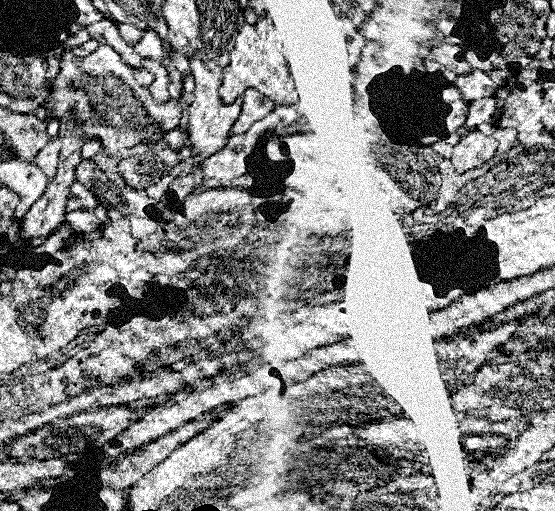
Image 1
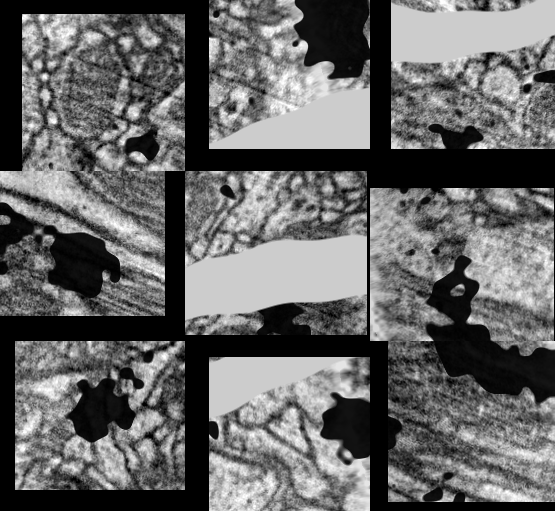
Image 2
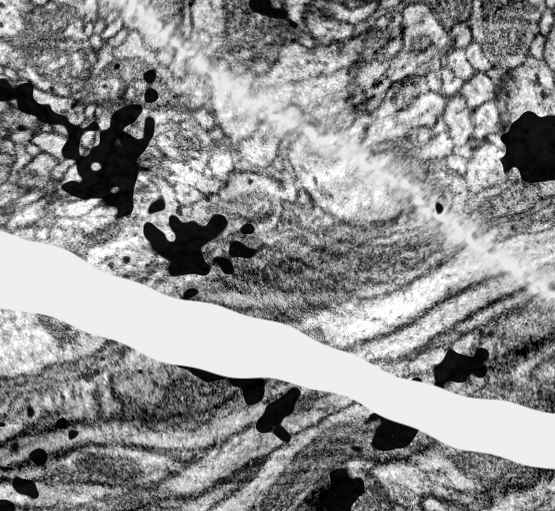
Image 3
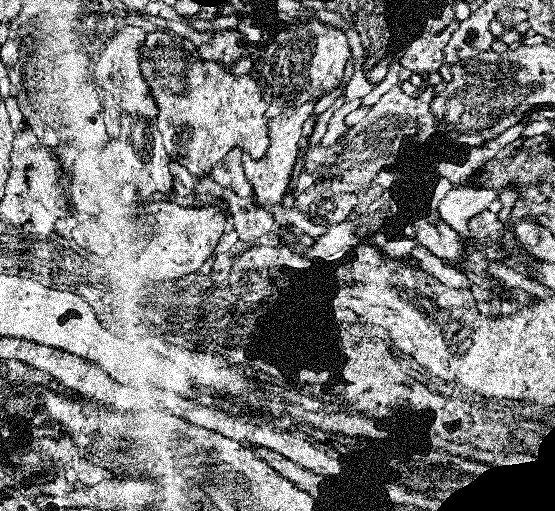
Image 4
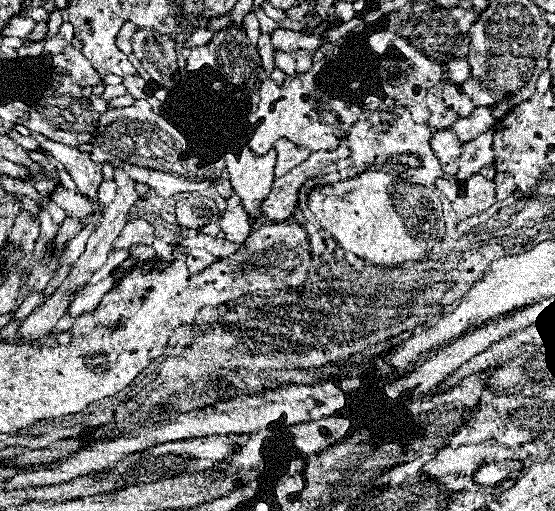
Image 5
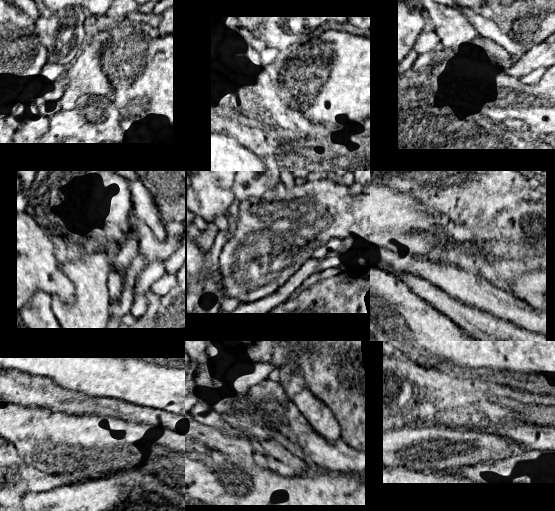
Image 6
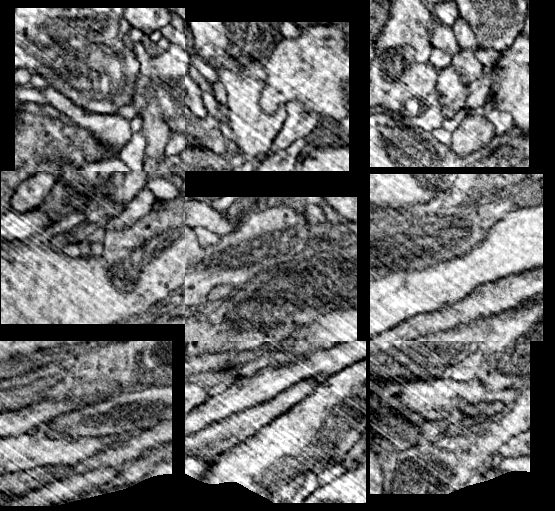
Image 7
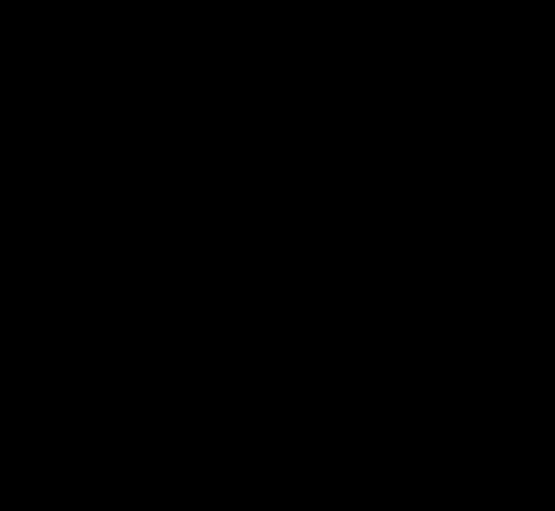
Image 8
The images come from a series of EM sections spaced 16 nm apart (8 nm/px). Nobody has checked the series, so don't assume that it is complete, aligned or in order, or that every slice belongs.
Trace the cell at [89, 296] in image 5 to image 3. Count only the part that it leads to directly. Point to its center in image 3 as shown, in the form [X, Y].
[73, 209]

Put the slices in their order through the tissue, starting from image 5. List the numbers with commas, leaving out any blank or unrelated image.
5, 2, 3, 1, 4, 7, 6

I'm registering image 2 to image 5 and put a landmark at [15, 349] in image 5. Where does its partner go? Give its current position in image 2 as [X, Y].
[528, 226]

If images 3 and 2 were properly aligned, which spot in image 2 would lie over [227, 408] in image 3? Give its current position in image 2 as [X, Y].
[526, 487]

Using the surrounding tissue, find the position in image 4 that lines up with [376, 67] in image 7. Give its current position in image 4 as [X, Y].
[157, 143]

